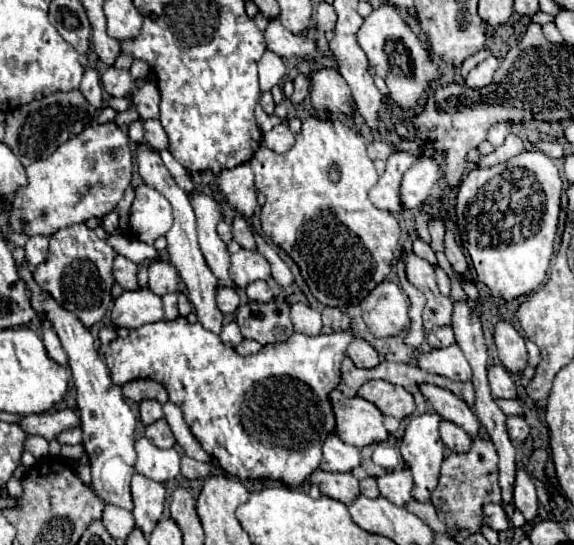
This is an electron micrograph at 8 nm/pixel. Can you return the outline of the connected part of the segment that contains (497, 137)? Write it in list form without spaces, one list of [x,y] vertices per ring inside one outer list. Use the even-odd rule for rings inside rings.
[[[497,123],[497,125],[493,125],[493,127],[489,129],[487,141],[491,141],[495,147],[499,147],[499,145],[503,145],[507,131],[509,131],[509,127],[507,127],[505,123]]]

